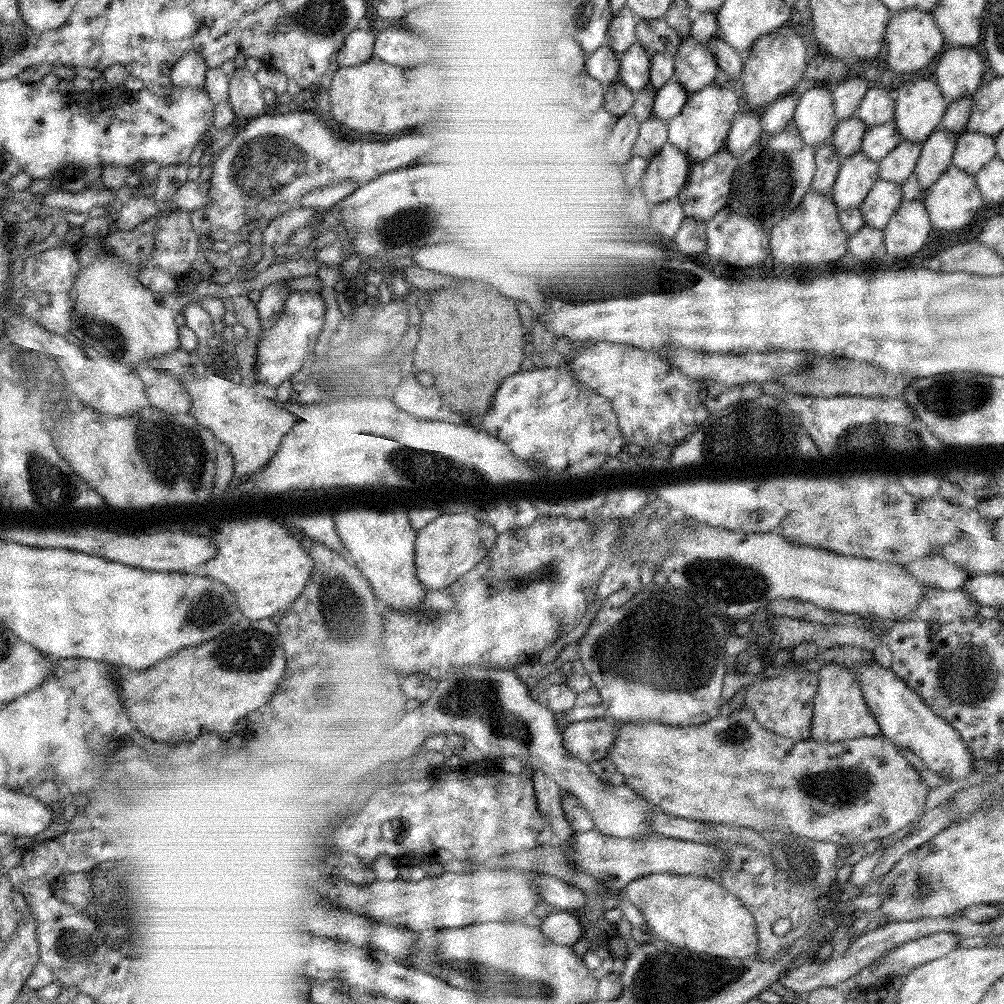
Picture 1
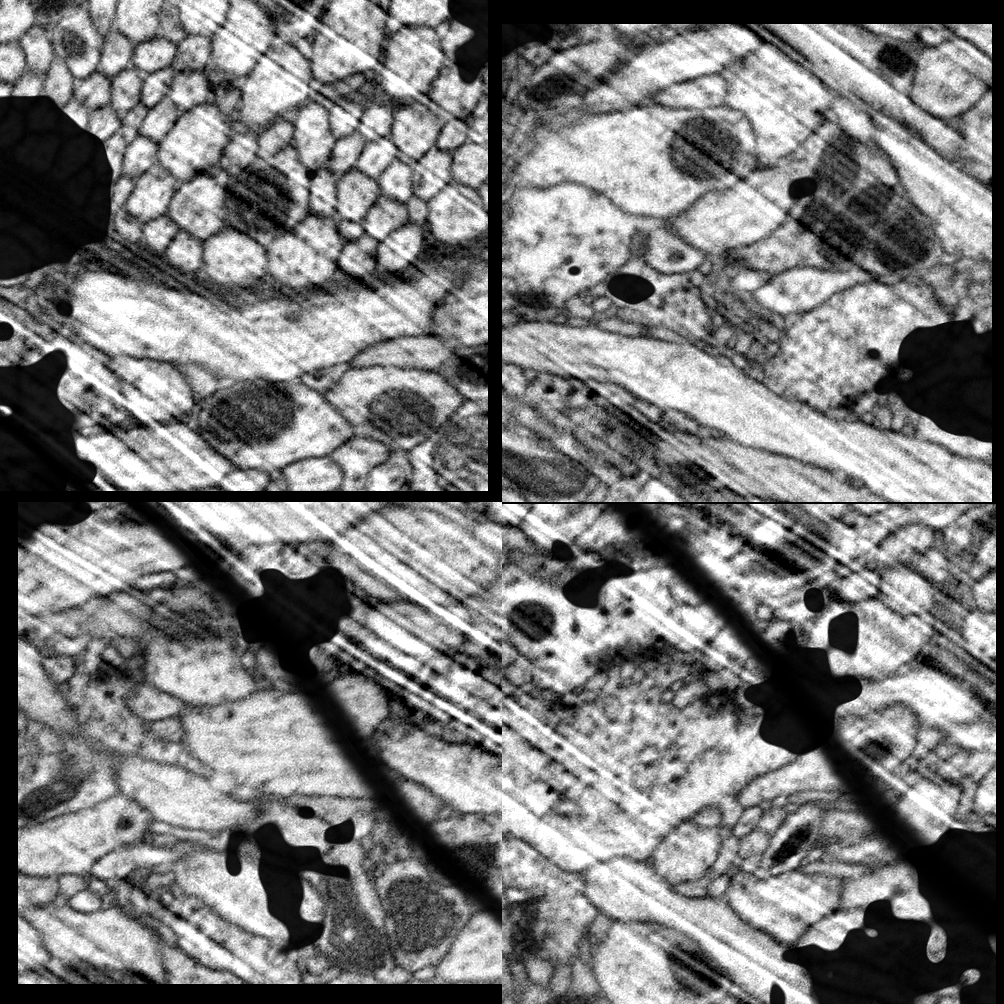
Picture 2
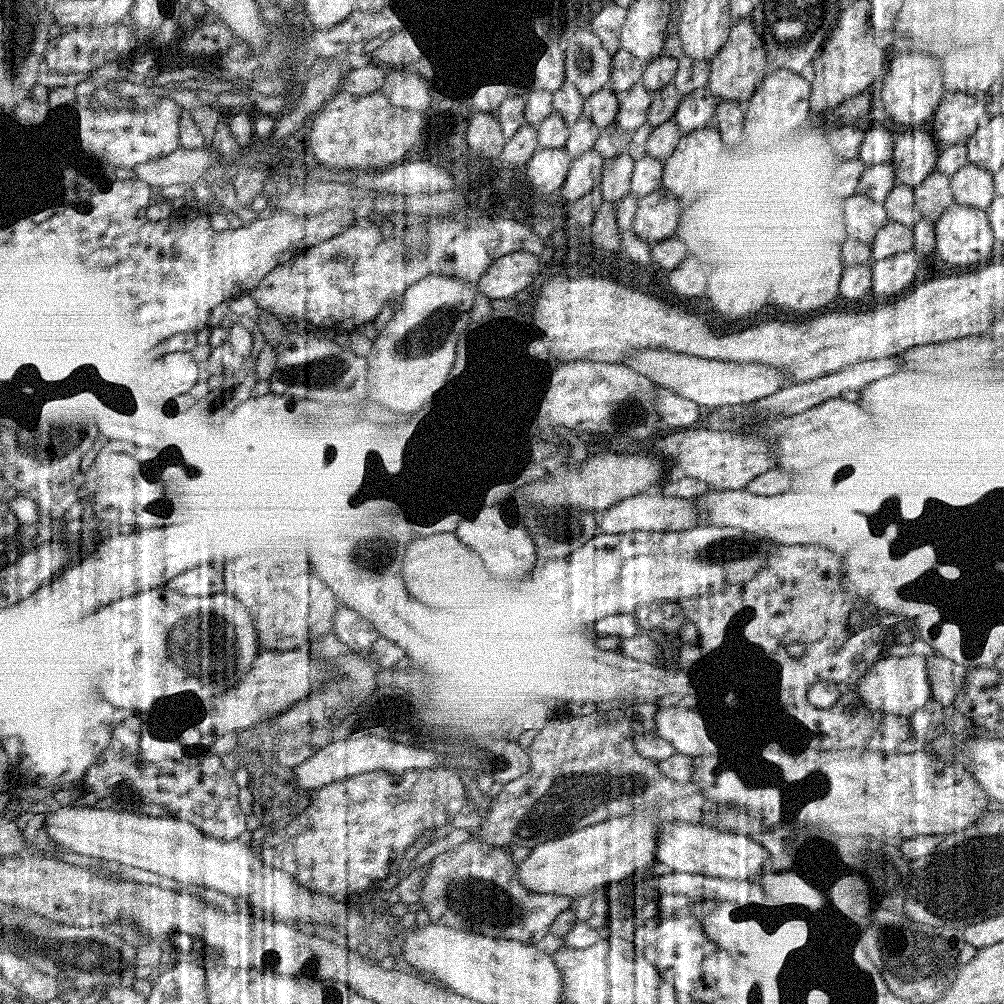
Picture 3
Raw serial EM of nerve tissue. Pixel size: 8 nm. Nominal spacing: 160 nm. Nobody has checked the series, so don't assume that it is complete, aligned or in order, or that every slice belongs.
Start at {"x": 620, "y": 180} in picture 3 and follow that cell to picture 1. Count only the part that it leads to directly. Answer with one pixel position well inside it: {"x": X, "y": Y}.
{"x": 620, "y": 142}

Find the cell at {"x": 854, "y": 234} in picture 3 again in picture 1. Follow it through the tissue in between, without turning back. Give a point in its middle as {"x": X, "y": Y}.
{"x": 856, "y": 177}

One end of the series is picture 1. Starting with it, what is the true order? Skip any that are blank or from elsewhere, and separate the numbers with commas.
1, 2, 3

